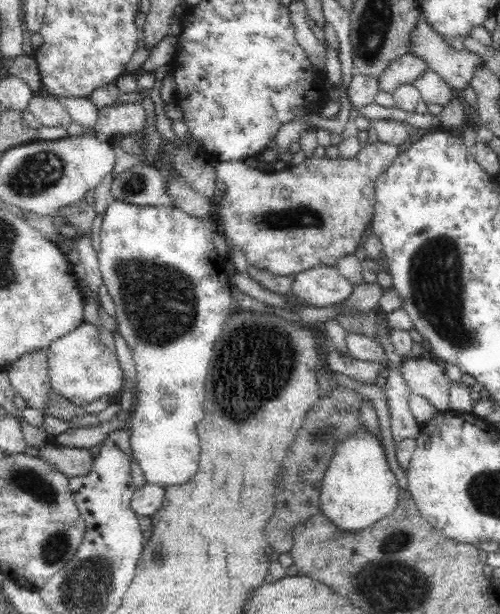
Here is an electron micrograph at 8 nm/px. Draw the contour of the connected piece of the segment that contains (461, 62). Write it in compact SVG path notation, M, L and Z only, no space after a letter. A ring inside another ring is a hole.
M422 17L411 31L406 53L424 59L426 68L436 71L452 89L464 89L484 58L470 51L458 51L440 37Z

